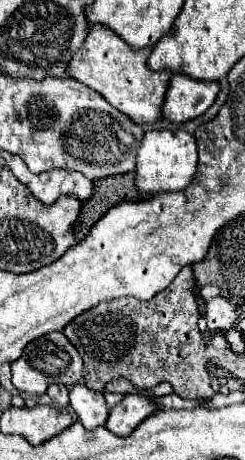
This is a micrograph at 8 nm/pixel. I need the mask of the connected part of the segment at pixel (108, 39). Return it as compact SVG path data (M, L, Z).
M96 24L88 32L82 48L76 52L76 56L72 56L72 64L68 66L68 76L100 92L106 102L110 102L116 110L124 112L132 122L136 124L156 122L162 118L164 94L172 72L150 70L146 64L150 52L152 52L150 48L136 50L128 46L120 36L112 34L110 28Z

